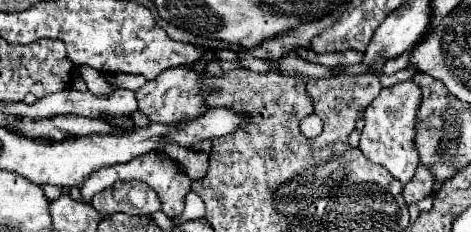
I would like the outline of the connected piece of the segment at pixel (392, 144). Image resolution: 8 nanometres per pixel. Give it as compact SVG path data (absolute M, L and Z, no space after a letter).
M409 78L391 88L383 88L381 94L365 110L365 126L361 130L359 150L375 164L387 168L393 178L407 184L413 178L413 170L419 164L415 148L415 116L421 106L421 88Z

